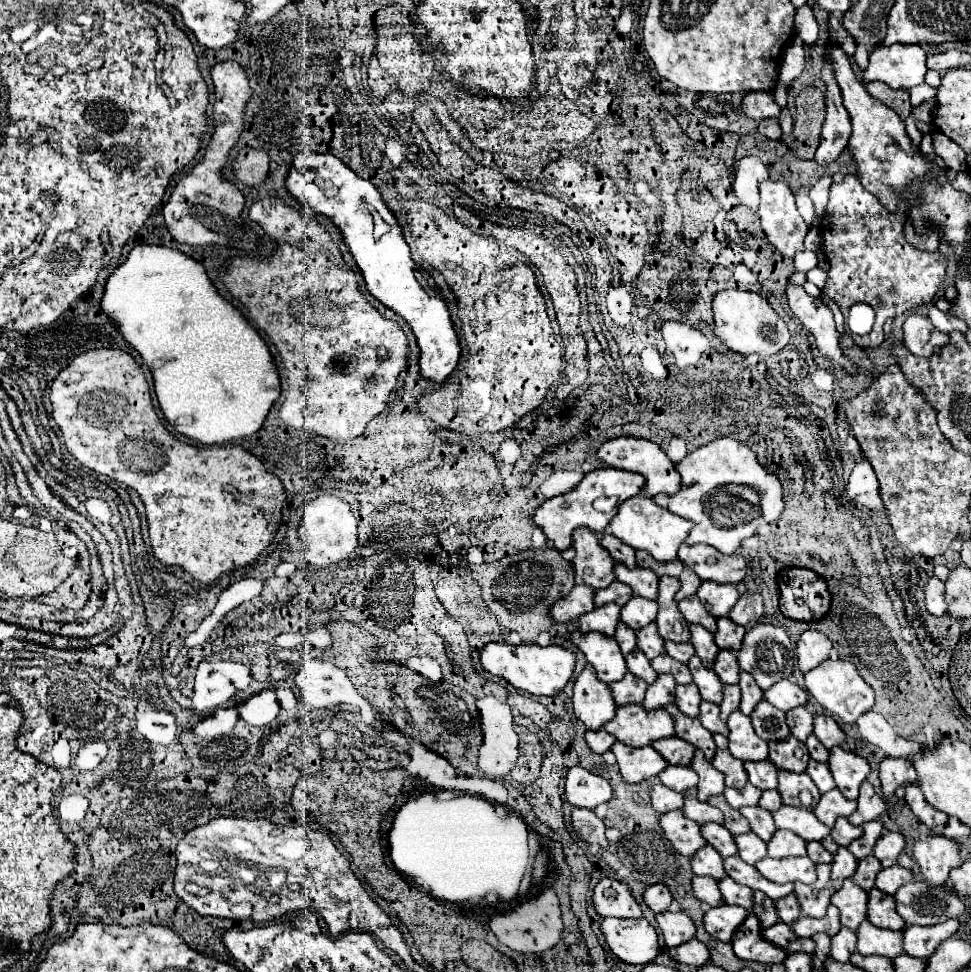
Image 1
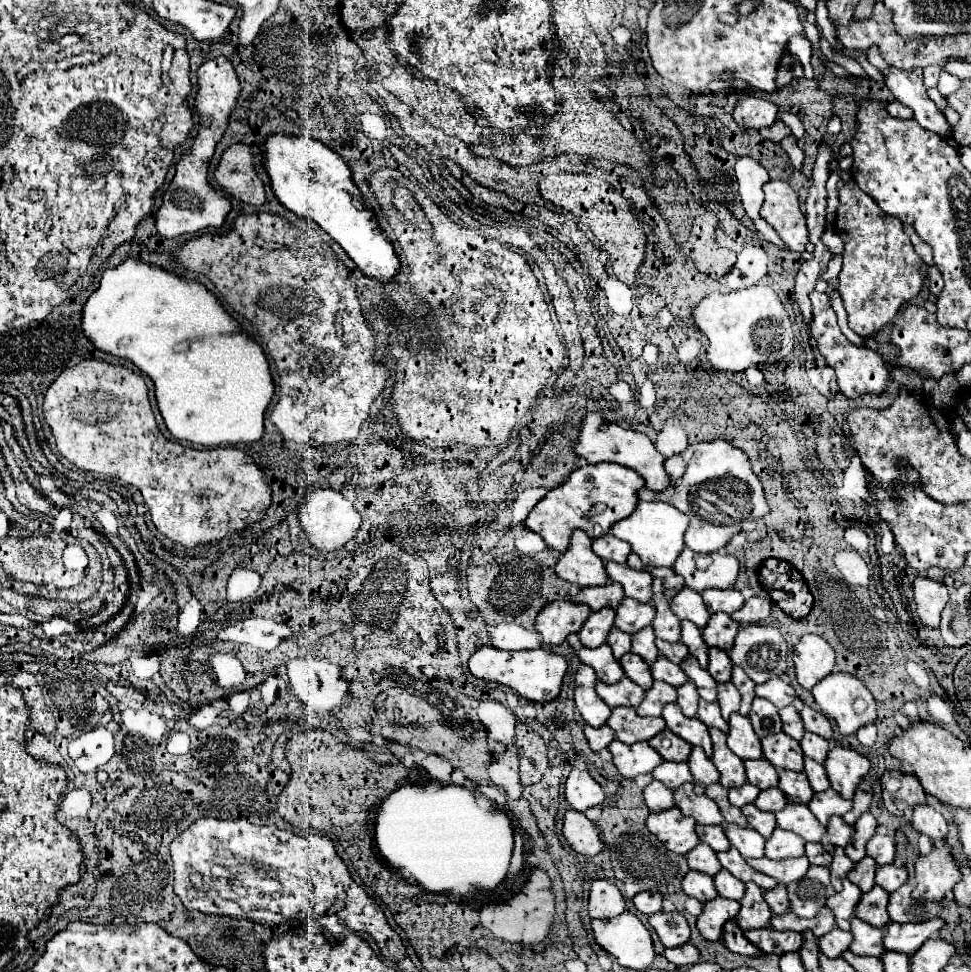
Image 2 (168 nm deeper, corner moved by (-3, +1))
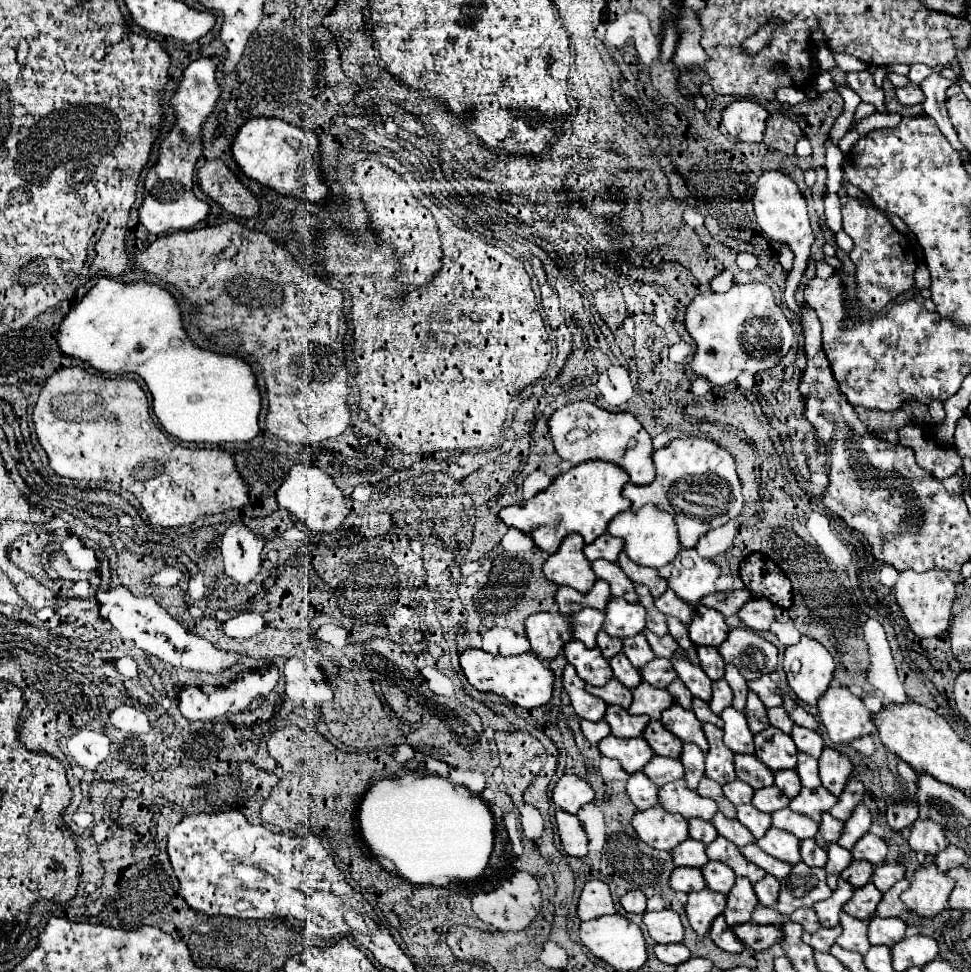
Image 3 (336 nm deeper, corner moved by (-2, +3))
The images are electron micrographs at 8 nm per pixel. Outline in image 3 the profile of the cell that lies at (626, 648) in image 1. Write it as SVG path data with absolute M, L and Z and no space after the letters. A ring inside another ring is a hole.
M598 632L598 638L596 638L596 646L602 650L602 656L606 658L606 660L610 660L612 656L616 656L620 650L622 650L622 640L618 640L618 638L612 638L612 636L608 636L606 632Z

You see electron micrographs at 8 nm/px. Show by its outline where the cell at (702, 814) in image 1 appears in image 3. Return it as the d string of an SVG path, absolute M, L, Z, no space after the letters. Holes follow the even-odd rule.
M674 780L664 784L658 790L658 804L672 814L682 814L686 820L690 818L702 818L712 820L714 812L718 810L716 802L704 796L698 796L698 792L688 790L686 780Z

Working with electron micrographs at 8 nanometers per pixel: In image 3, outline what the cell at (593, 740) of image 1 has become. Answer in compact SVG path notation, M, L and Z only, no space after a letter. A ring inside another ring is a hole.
M582 720L580 724L582 724L582 732L590 744L598 744L602 738L606 738L610 734L610 726L604 720L600 720L600 722Z

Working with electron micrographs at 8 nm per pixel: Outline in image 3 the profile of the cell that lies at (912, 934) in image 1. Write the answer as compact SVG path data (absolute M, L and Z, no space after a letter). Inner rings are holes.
M874 916L868 924L868 940L870 944L884 944L892 948L898 940L904 938L906 932L906 922L900 918L880 918Z

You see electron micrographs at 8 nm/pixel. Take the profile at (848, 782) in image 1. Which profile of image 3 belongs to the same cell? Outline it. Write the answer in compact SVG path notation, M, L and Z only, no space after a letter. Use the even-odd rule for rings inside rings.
M824 748L822 756L818 758L818 766L820 766L822 786L830 794L840 796L850 772L852 772L852 762L848 760L848 756L844 756L832 748Z

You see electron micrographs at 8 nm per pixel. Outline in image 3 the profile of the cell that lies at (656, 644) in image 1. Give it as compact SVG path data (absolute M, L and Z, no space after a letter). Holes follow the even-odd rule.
M642 632L634 634L630 638L624 638L622 640L622 652L632 662L634 668L642 668L650 660L654 660L654 652L650 652L650 646L646 644L646 638Z

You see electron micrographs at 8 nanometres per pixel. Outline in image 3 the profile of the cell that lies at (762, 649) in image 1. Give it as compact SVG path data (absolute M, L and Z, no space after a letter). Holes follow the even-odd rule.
M748 628L730 630L728 638L718 646L718 652L724 662L734 664L746 680L774 672L778 662L776 646Z

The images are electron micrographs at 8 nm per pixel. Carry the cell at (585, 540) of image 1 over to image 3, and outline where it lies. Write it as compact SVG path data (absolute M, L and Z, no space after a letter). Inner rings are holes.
M570 534L562 540L556 554L552 554L544 562L544 576L558 584L558 586L570 586L578 592L588 592L594 584L594 572L590 572L590 562L582 554L584 540L578 534Z

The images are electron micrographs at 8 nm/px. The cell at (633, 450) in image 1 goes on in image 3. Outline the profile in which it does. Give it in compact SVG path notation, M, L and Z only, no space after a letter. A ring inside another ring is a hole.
M584 400L584 402L572 402L572 404L556 410L550 416L548 426L550 426L552 444L558 452L558 456L572 462L574 466L580 462L588 462L588 460L604 460L604 462L612 462L612 464L620 466L630 476L632 484L642 486L642 484L650 484L650 480L654 480L654 464L650 460L652 438L642 428L642 424L636 420L634 414L630 414L630 412L608 412L608 410L594 406L592 402ZM572 428L586 430L588 438L568 444L566 434Z

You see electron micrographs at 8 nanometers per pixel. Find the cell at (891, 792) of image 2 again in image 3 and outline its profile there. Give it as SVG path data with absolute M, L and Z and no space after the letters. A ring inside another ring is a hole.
M898 802L898 804L890 804L888 812L888 826L894 832L900 832L904 828L910 828L916 820L918 820L918 806L912 802Z

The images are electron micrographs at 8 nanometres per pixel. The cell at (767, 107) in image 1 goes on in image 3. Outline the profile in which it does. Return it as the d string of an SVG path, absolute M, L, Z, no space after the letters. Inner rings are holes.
M736 100L722 112L722 124L740 142L762 142L768 116L756 100Z

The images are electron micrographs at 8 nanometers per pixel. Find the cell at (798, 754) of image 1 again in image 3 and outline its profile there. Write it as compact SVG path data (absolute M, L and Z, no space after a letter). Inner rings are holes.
M770 726L754 736L756 758L762 760L770 770L786 770L796 768L796 744L788 734Z

